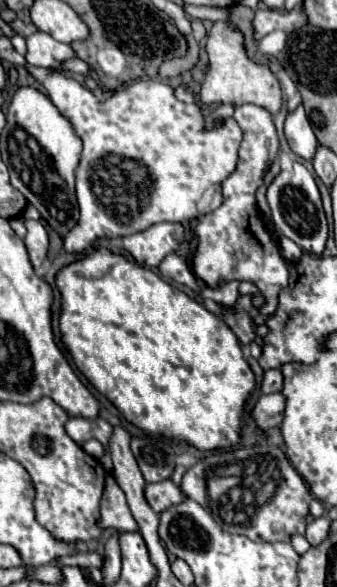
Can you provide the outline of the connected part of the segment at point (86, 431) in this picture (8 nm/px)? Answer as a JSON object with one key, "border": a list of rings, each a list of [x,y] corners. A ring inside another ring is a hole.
{"border":[[[70,417],[64,427],[66,427],[66,433],[68,433],[78,445],[82,445],[84,441],[96,437],[100,443],[104,443],[104,447],[108,447],[108,435],[112,433],[112,425],[110,425],[108,421],[104,421],[102,417],[96,417],[96,419]]]}

